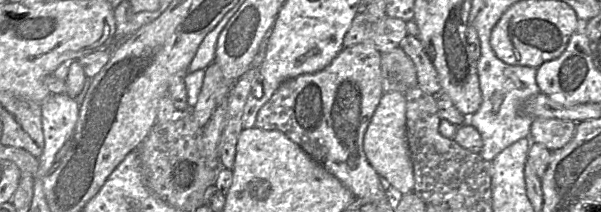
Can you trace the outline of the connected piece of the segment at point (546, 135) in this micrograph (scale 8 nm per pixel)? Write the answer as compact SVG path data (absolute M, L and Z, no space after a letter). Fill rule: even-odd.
M534 118L530 138L554 151L571 141L576 132L577 123L564 119Z

